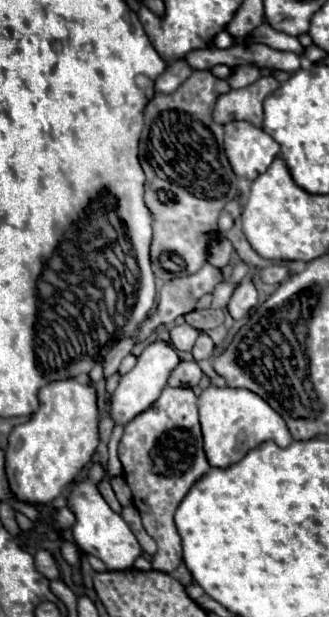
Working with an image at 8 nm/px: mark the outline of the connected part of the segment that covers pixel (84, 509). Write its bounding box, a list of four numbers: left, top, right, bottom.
[68,463,142,571]

